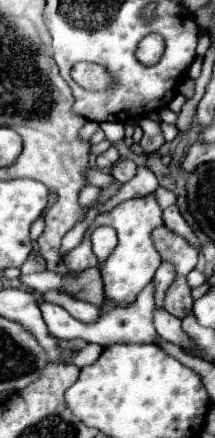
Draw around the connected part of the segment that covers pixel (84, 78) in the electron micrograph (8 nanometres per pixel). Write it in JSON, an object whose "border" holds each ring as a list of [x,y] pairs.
{"border":[[[88,62],[74,64],[72,78],[86,90],[104,90],[110,86],[110,74],[98,64],[88,64]]]}

